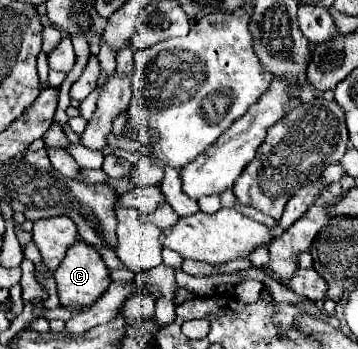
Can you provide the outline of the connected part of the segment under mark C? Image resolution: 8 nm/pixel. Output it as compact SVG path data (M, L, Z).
M77 238L77 242L67 250L63 262L59 264L59 268L55 270L55 280L57 280L57 294L59 294L59 302L63 306L71 306L71 308L85 308L91 306L109 286L111 278L109 278L109 270L101 258L101 254L89 246L87 242L83 242L81 238Z

